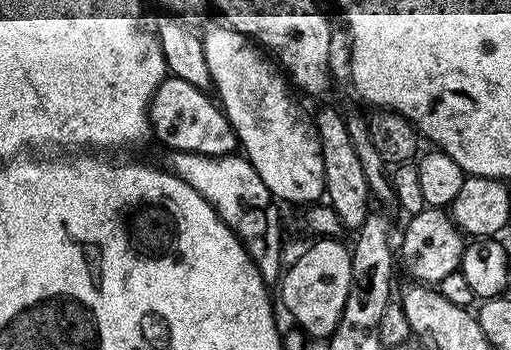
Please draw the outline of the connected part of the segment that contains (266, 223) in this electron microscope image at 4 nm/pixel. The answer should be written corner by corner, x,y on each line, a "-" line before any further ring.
199,153
165,154
165,168
179,177
192,191
196,191
216,211
216,215
238,237
238,242
246,248
246,254
260,271
262,282
267,287
279,284
284,273
282,265
282,221
278,218
279,206
276,199
264,187
264,179
256,175
256,167
245,156
209,157

